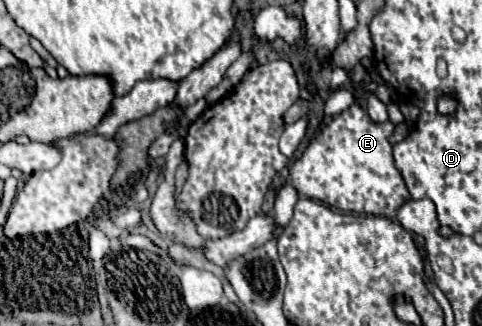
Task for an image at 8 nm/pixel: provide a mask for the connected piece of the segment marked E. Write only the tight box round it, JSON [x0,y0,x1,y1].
[290,105,410,217]

